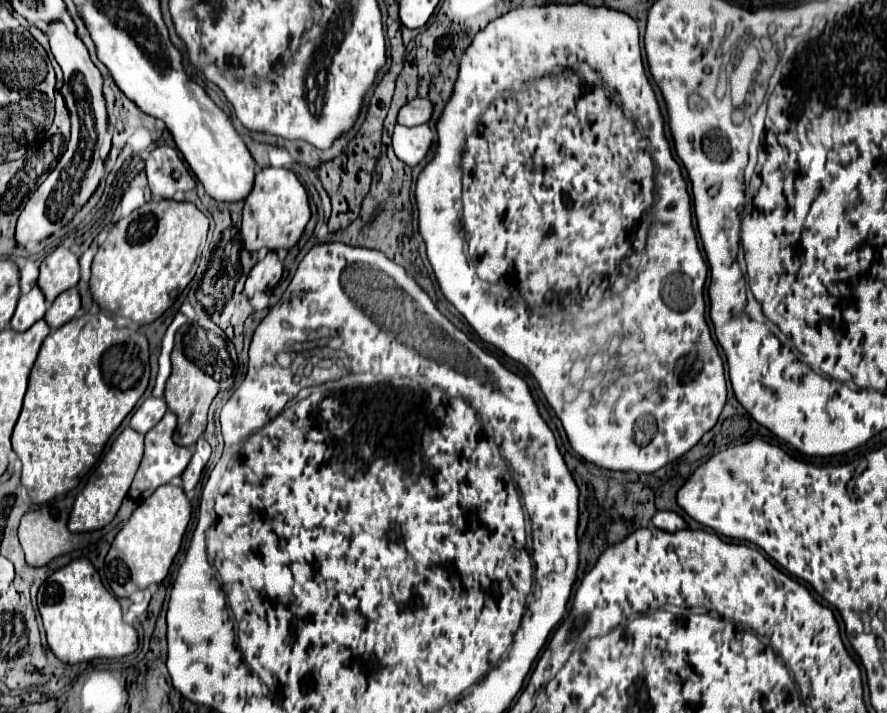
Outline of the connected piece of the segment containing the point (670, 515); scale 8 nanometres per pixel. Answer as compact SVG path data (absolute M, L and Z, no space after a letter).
M657 512L651 522L653 522L653 526L657 526L657 528L661 528L665 532L677 532L677 530L687 528L685 520L675 512Z

